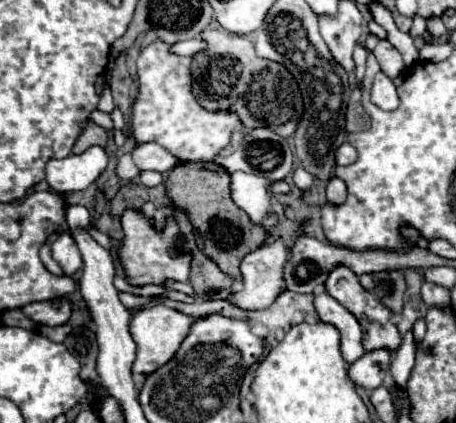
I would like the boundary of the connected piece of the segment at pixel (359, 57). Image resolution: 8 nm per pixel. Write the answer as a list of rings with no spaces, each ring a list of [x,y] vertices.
[[[358,44],[356,50],[354,50],[354,62],[356,62],[356,80],[362,88],[362,76],[364,76],[364,70],[366,70],[366,48],[362,44]]]

